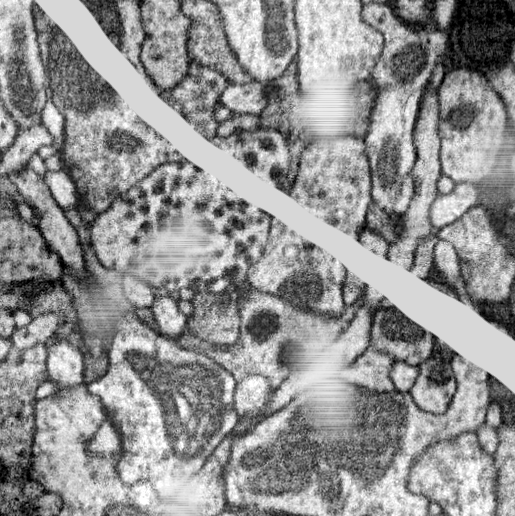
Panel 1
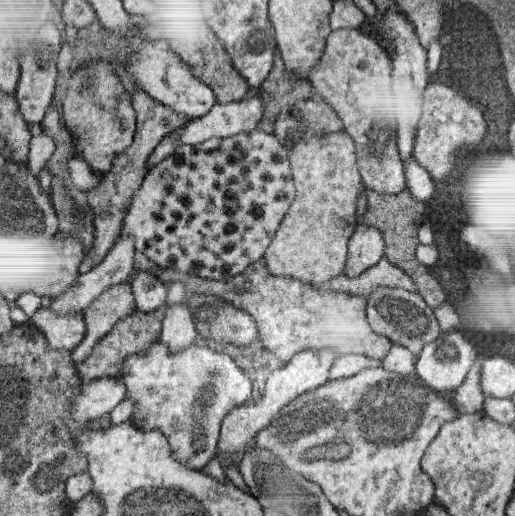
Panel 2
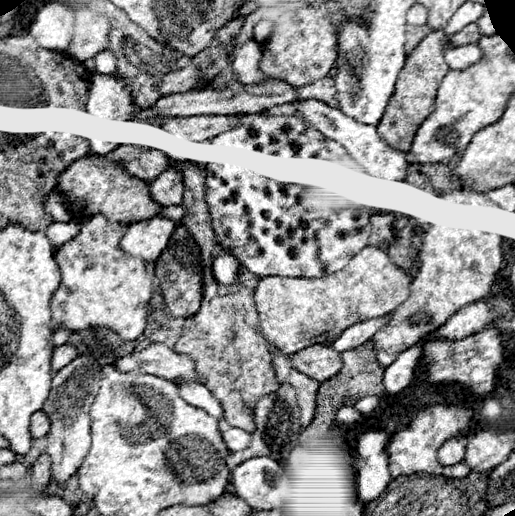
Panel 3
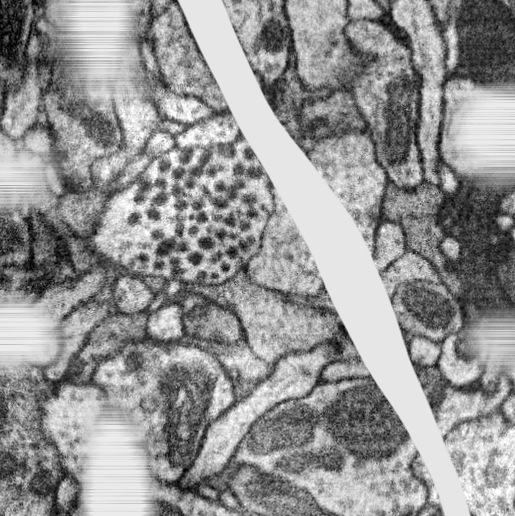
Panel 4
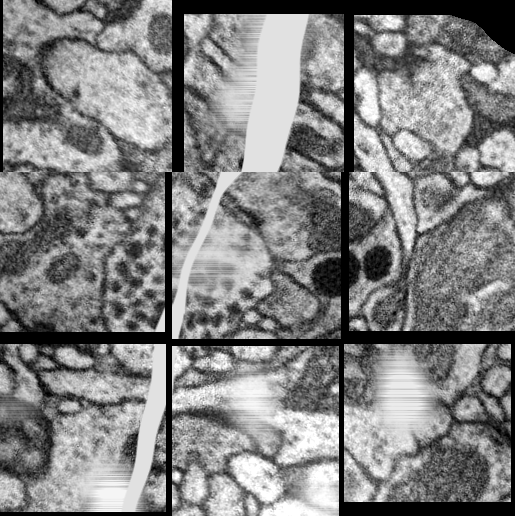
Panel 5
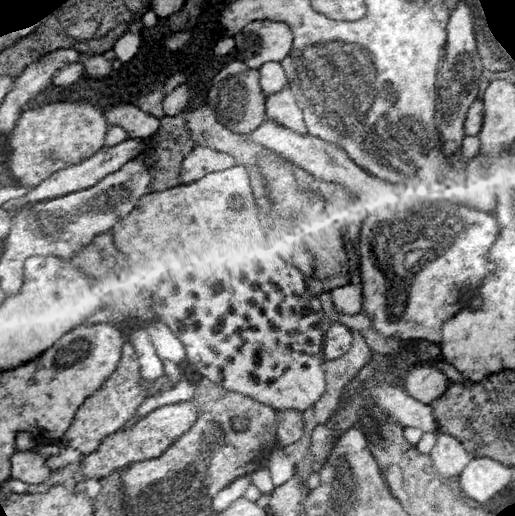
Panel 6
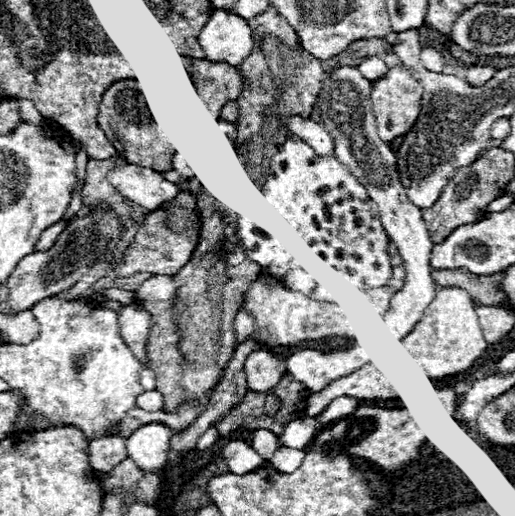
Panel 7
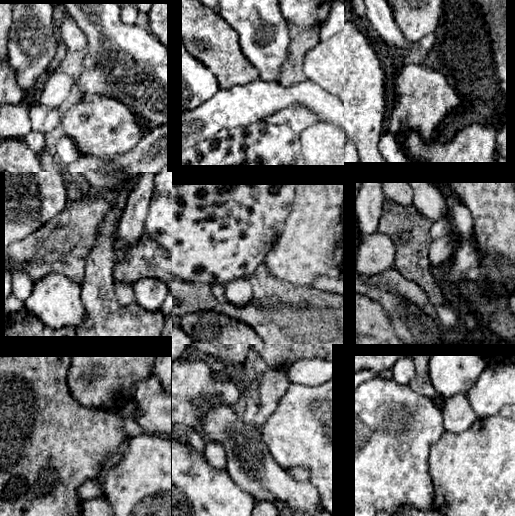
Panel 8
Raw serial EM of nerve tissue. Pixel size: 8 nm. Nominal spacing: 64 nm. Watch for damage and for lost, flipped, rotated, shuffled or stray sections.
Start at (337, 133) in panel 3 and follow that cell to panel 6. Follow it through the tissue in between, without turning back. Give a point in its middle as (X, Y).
(167, 344)

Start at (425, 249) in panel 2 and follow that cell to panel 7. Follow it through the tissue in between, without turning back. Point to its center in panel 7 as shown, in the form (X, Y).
(265, 444)

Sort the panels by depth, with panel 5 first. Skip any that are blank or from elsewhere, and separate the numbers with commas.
5, 1, 6, 4, 2, 3, 8, 7

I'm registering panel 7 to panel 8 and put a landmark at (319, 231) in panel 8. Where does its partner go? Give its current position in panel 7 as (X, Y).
(286, 327)

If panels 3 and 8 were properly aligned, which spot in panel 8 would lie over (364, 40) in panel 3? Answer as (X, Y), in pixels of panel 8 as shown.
(124, 67)

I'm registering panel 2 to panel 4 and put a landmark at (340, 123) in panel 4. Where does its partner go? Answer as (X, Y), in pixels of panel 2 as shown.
(322, 131)

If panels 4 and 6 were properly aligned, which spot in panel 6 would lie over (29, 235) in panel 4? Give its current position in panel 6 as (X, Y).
(328, 451)

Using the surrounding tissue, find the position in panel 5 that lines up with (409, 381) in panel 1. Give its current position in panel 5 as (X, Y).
(463, 178)

